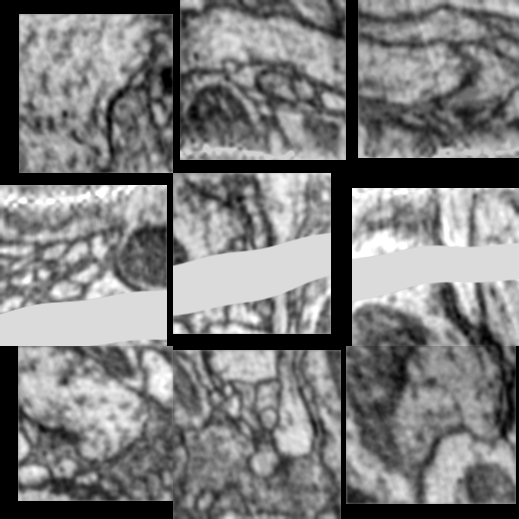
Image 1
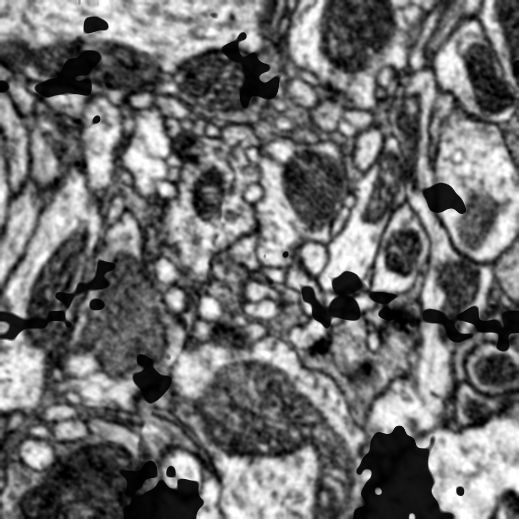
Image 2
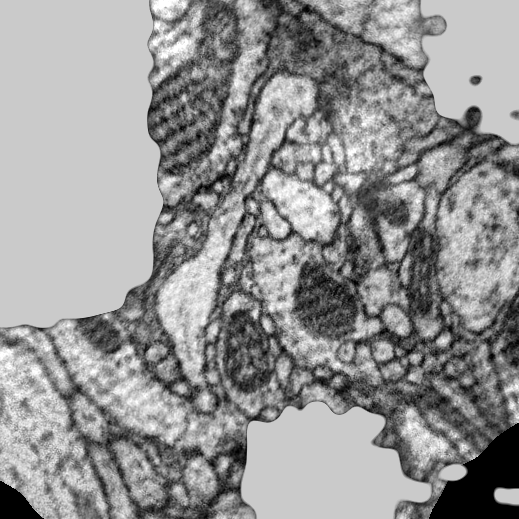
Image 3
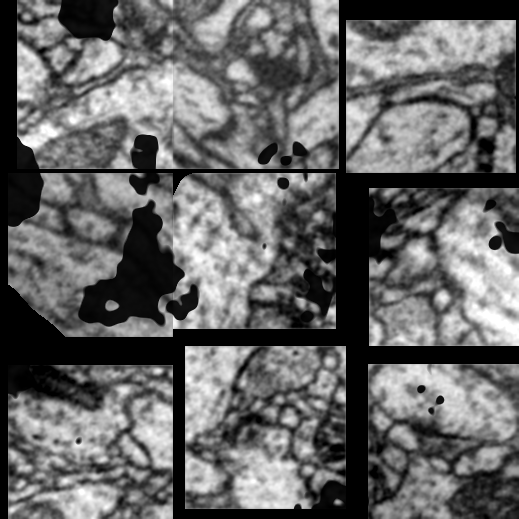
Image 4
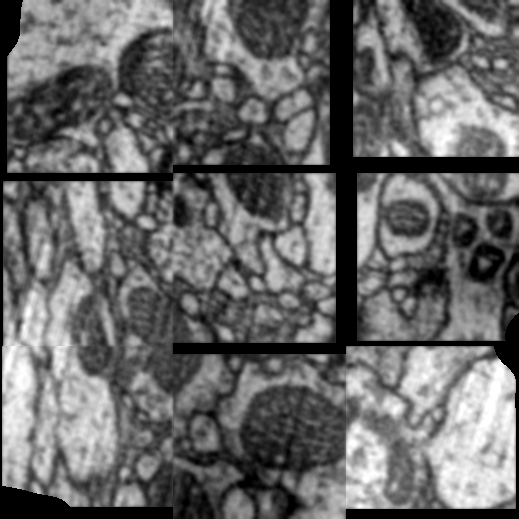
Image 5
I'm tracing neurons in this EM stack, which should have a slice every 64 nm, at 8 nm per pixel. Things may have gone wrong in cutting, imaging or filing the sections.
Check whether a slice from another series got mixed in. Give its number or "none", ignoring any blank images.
none

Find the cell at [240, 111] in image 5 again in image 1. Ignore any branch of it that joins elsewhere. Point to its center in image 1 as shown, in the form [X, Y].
[51, 253]

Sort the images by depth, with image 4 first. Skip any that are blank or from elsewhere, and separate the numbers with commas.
4, 1, 3, 2, 5

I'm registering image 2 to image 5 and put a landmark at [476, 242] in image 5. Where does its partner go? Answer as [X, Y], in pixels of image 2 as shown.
[443, 305]

